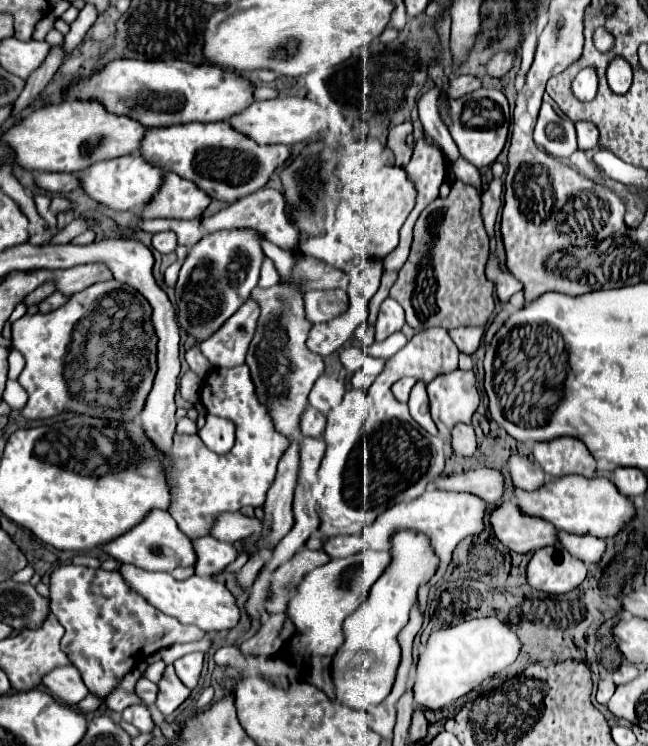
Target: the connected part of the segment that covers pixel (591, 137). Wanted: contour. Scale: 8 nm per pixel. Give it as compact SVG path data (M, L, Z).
M580 121L580 123L576 123L576 131L578 131L578 147L582 151L590 151L590 149L600 147L600 131L596 129L594 123Z

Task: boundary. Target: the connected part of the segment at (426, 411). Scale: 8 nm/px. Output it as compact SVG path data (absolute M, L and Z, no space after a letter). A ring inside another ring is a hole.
M418 381L412 387L410 399L408 399L408 407L410 407L410 415L416 419L416 423L420 427L424 427L432 435L438 433L438 429L436 429L430 414L429 398L426 395L426 383L424 381Z

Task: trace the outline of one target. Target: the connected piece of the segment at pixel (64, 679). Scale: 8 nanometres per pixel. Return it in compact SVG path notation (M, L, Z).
M72 665L50 671L44 677L44 685L48 687L48 691L52 691L54 697L58 697L60 701L68 705L76 705L88 695L88 687L84 687L80 671Z

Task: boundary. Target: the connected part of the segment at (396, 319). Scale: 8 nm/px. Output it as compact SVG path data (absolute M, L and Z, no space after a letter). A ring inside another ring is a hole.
M386 299L386 303L382 303L380 307L376 321L376 341L384 341L388 335L400 331L402 325L404 325L404 309L394 299Z

